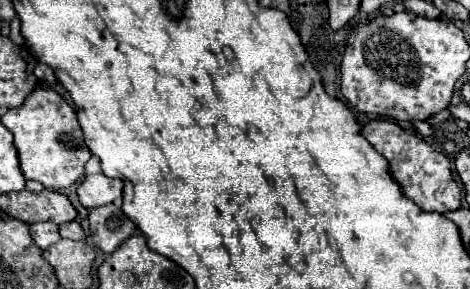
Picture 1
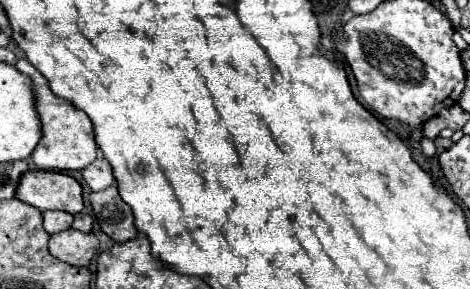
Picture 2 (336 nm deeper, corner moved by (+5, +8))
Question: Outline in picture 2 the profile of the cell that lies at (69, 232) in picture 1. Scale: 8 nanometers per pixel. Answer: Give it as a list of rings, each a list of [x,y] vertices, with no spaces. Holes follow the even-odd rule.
[[[76,214],[76,216],[74,216],[74,224],[72,224],[72,228],[82,230],[84,233],[92,232],[93,217],[88,214]]]

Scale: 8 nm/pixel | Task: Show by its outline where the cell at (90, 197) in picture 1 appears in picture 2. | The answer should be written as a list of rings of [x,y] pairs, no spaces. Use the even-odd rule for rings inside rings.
[[[98,158],[88,168],[84,168],[82,176],[84,176],[84,180],[86,180],[86,184],[90,186],[92,192],[94,190],[104,190],[104,188],[108,188],[116,182],[114,174],[112,174],[112,166],[104,158]]]

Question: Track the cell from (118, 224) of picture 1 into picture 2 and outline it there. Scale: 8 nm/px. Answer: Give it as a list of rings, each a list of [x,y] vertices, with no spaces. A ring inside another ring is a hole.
[[[116,186],[90,194],[90,204],[98,218],[100,228],[116,242],[132,240],[138,230],[134,226],[130,206],[120,198]]]

